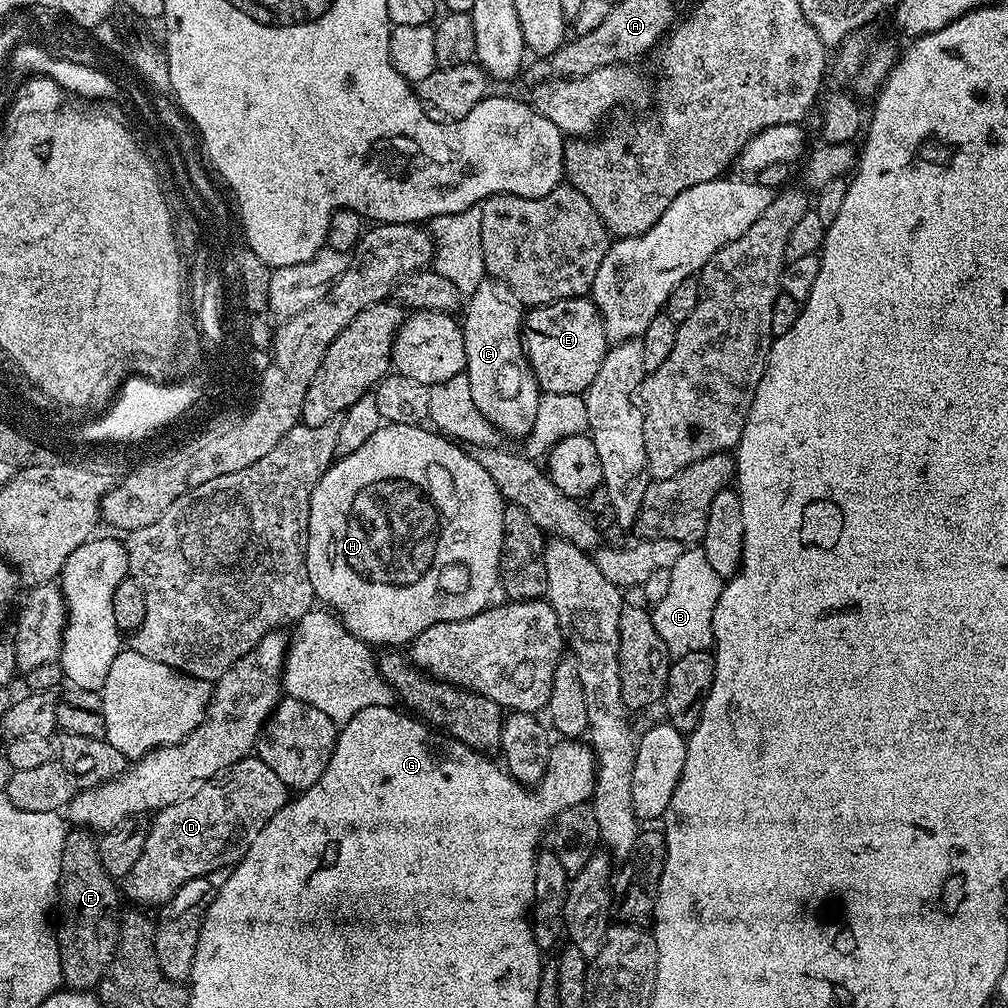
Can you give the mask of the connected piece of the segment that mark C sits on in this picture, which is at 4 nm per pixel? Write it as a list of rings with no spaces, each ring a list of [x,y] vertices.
[[[485,278],[478,290],[467,297],[463,312],[462,327],[466,350],[464,372],[470,382],[470,397],[500,434],[525,438],[531,434],[538,415],[542,389],[532,373],[532,367],[528,365],[528,355],[524,353],[521,305],[505,295],[497,281]]]

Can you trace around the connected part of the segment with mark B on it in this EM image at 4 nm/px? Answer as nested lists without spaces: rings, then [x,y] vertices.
[[[688,546],[684,553],[674,562],[674,566],[669,568],[670,587],[666,595],[652,609],[652,621],[654,630],[658,630],[662,642],[666,642],[666,650],[669,657],[675,658],[682,654],[694,654],[712,648],[712,623],[714,622],[714,606],[718,606],[718,598],[722,587],[722,577],[714,574],[710,562],[706,562],[706,554],[703,547]]]

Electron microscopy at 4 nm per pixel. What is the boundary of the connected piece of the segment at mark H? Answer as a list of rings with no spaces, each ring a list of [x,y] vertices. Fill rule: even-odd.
[[[381,423],[378,430],[374,430],[374,434],[370,434],[370,438],[366,438],[366,442],[362,442],[362,446],[358,446],[358,450],[354,450],[350,454],[341,456],[333,460],[332,465],[324,471],[322,478],[314,486],[312,497],[310,498],[310,518],[308,519],[308,549],[306,550],[306,570],[310,574],[310,582],[312,583],[312,591],[315,599],[320,600],[321,605],[327,606],[340,620],[350,629],[358,639],[364,641],[369,646],[377,646],[376,644],[388,644],[384,646],[408,646],[411,645],[412,639],[418,634],[422,634],[422,630],[434,626],[438,622],[450,622],[451,620],[468,620],[474,614],[484,611],[489,607],[490,601],[493,599],[492,591],[497,591],[498,581],[500,579],[500,555],[502,554],[502,538],[504,531],[502,530],[502,514],[504,513],[504,505],[506,503],[503,496],[500,495],[498,486],[494,486],[494,478],[490,478],[490,474],[486,474],[486,470],[482,470],[482,466],[478,466],[478,462],[474,459],[471,451],[463,452],[459,443],[453,442],[447,436],[436,430],[429,430],[427,427],[419,424],[389,424]]]

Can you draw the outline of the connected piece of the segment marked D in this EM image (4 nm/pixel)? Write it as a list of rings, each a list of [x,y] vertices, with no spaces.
[[[259,758],[240,760],[228,769],[226,774],[211,782],[201,783],[187,798],[161,808],[151,817],[146,846],[142,848],[142,858],[134,862],[134,870],[130,870],[130,874],[123,881],[123,895],[127,899],[129,896],[136,906],[163,906],[172,899],[178,889],[186,886],[186,882],[199,876],[208,876],[212,872],[231,869],[243,858],[246,850],[250,850],[250,842],[258,838],[266,822],[270,822],[270,818],[274,818],[274,814],[278,814],[278,810],[282,810],[282,806],[287,804],[289,799],[290,789],[270,770],[266,762]]]

